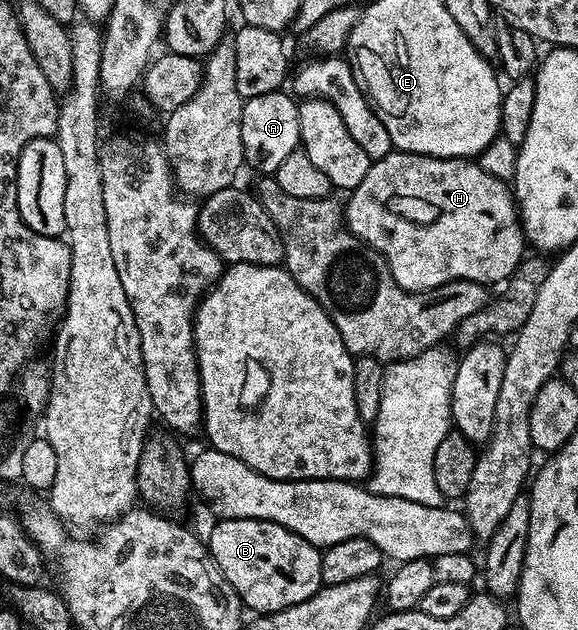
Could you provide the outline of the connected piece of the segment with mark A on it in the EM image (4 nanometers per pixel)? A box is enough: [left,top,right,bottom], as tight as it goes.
[240,91,300,175]

